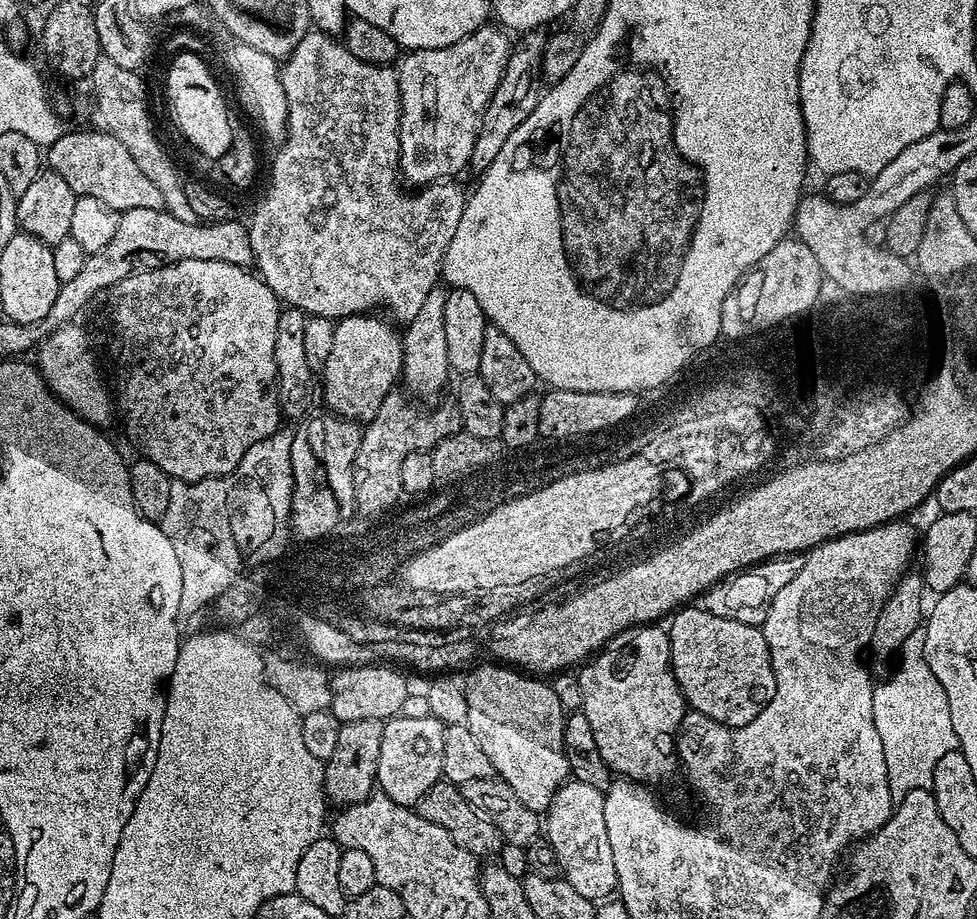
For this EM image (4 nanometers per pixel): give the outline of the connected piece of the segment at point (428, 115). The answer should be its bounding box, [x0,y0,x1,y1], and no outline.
[399,22,510,186]

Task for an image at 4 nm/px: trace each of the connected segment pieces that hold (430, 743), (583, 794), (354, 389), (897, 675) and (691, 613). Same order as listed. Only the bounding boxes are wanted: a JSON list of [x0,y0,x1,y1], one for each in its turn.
[[376,716,445,806],[543,779,617,902],[322,314,404,422],[873,630,958,802],[666,606,776,728]]

